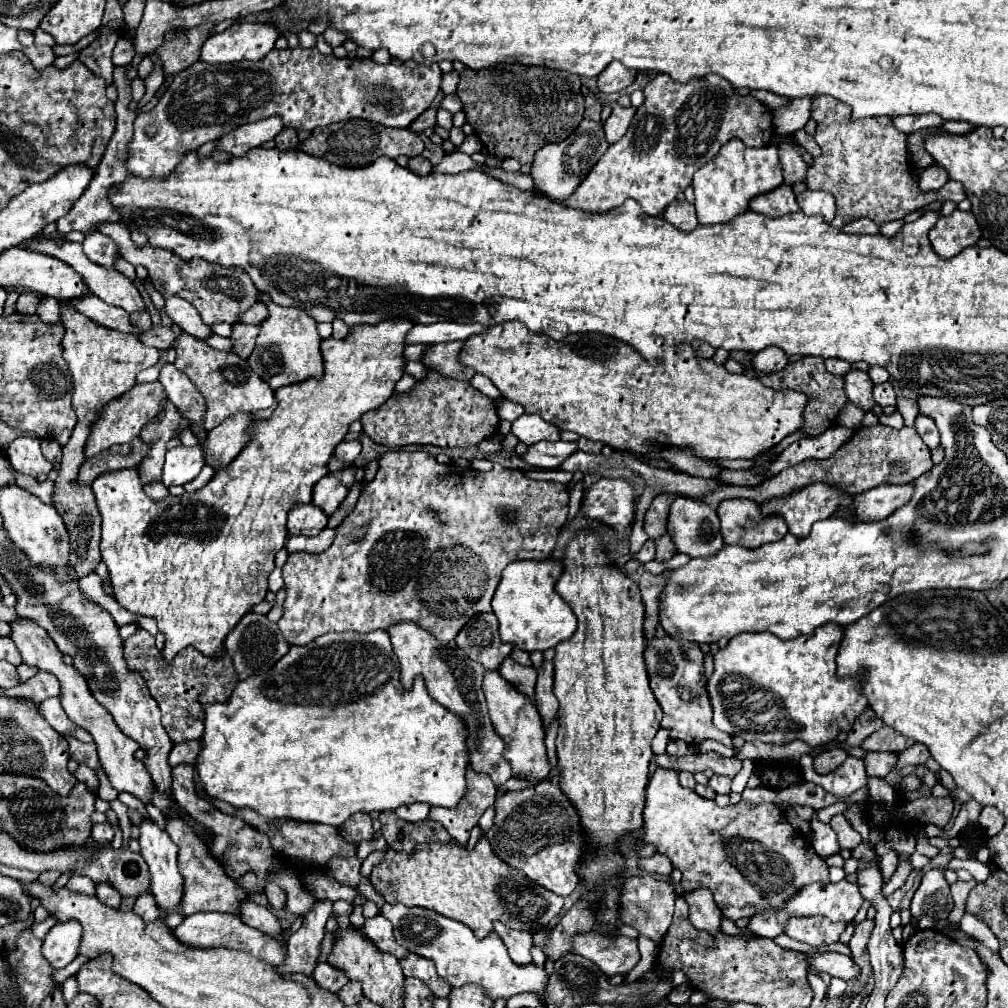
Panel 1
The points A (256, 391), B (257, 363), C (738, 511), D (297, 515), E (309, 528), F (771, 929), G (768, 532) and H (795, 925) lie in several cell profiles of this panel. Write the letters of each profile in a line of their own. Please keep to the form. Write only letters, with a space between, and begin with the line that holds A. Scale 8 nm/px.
A
B
C G
D E
F
H

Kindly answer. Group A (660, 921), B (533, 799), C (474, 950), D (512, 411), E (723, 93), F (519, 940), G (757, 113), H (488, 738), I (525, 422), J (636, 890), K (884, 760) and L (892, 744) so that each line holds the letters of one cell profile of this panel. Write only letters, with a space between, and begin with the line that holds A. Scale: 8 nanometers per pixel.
A J
B
C
D
E G
F
H
I
K
L

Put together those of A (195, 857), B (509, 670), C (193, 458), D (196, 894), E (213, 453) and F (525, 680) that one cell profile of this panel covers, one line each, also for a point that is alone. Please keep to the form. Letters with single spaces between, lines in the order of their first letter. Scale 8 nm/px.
A D
B F
C
E

